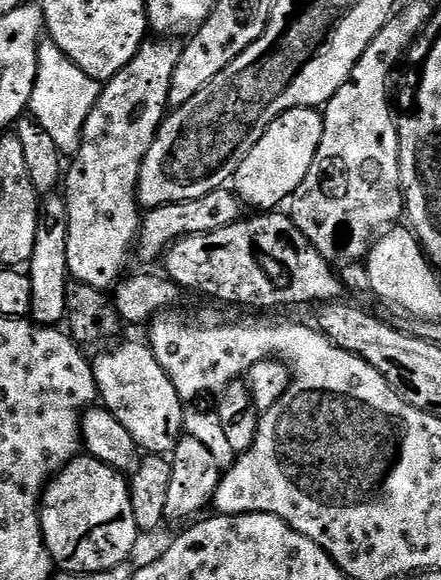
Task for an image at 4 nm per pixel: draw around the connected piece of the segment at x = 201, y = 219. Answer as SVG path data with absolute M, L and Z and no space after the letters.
M229 189L203 193L203 197L195 197L187 201L150 207L139 219L139 230L135 238L136 258L138 255L145 263L153 263L156 259L158 262L177 240L185 239L189 235L215 233L215 229L223 229L242 218L243 204Z

